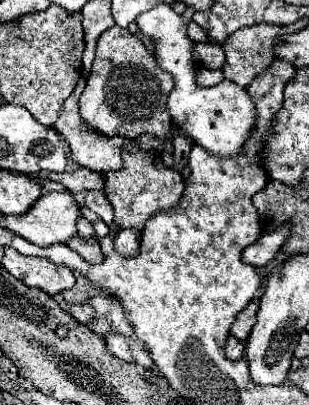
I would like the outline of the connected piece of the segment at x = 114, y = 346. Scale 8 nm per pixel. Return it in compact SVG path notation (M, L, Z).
M107 334L105 342L107 342L109 352L113 352L117 358L121 358L125 362L133 362L131 348L129 348L129 342L127 342L125 336L121 336L121 334Z

